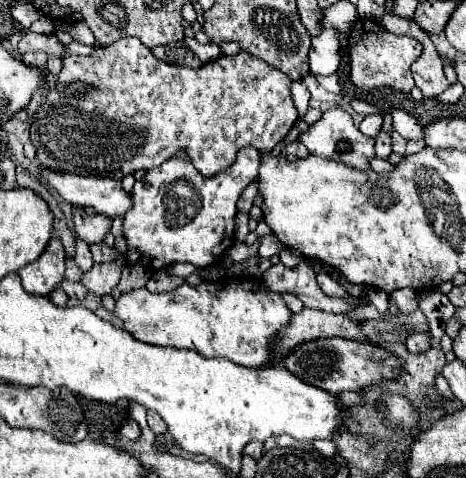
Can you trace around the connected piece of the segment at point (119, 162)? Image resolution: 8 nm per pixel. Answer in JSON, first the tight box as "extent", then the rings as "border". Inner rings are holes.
{"extent":[30,38,298,180],"border":[[[120,38],[106,48],[94,48],[90,56],[68,56],[60,72],[60,86],[50,90],[46,102],[36,112],[30,126],[30,138],[36,146],[40,164],[74,174],[108,176],[122,180],[136,170],[160,166],[176,152],[186,152],[202,176],[214,176],[226,170],[242,146],[254,146],[260,152],[274,150],[298,120],[298,110],[290,96],[292,80],[266,62],[238,52],[220,56],[202,68],[172,66],[158,60],[138,38]],[[82,80],[90,86],[84,98],[66,98],[66,82]]]}

